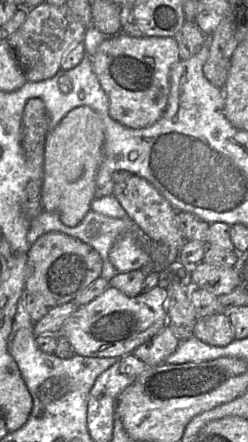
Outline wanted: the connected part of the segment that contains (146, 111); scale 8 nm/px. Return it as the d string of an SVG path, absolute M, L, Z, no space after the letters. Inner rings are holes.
M123 32L107 36L91 58L93 70L109 100L109 115L123 126L141 129L163 115L170 91L170 73L180 60L174 37L130 37Z

